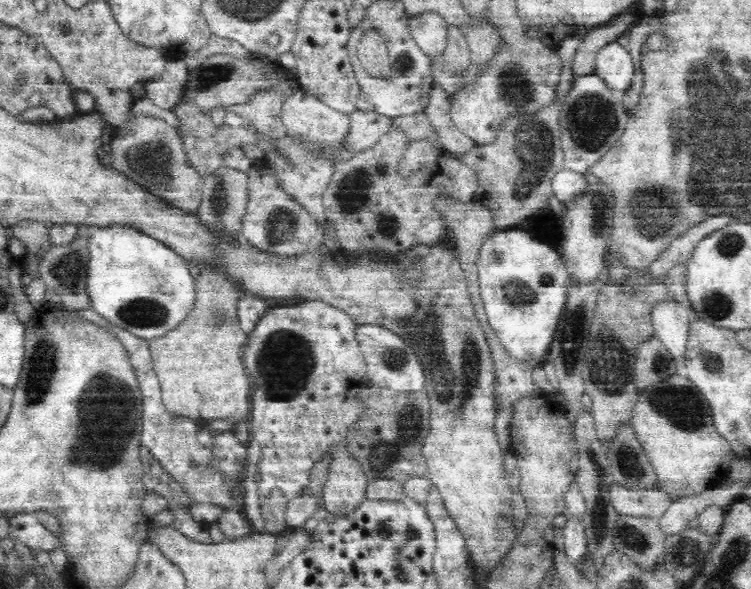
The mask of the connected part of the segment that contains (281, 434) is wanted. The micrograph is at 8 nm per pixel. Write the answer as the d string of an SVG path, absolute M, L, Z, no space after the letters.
M320 299L303 302L296 306L276 306L271 309L268 308L263 317L257 322L255 329L249 334L247 341L241 347L240 358L242 358L242 366L244 366L244 374L248 376L248 404L249 410L247 414L248 424L250 425L250 432L253 438L259 442L261 446L261 459L257 464L258 470L261 473L260 481L257 482L259 488L258 493L260 498L270 497L272 490L278 490L286 502L293 498L299 497L305 493L308 483L311 481L312 471L315 464L332 448L343 445L347 442L350 430L359 425L363 418L367 416L368 403L367 395L364 393L366 388L370 388L370 380L368 371L368 361L366 354L364 354L362 342L357 338L360 324L356 322L348 313L332 306L329 302Z

